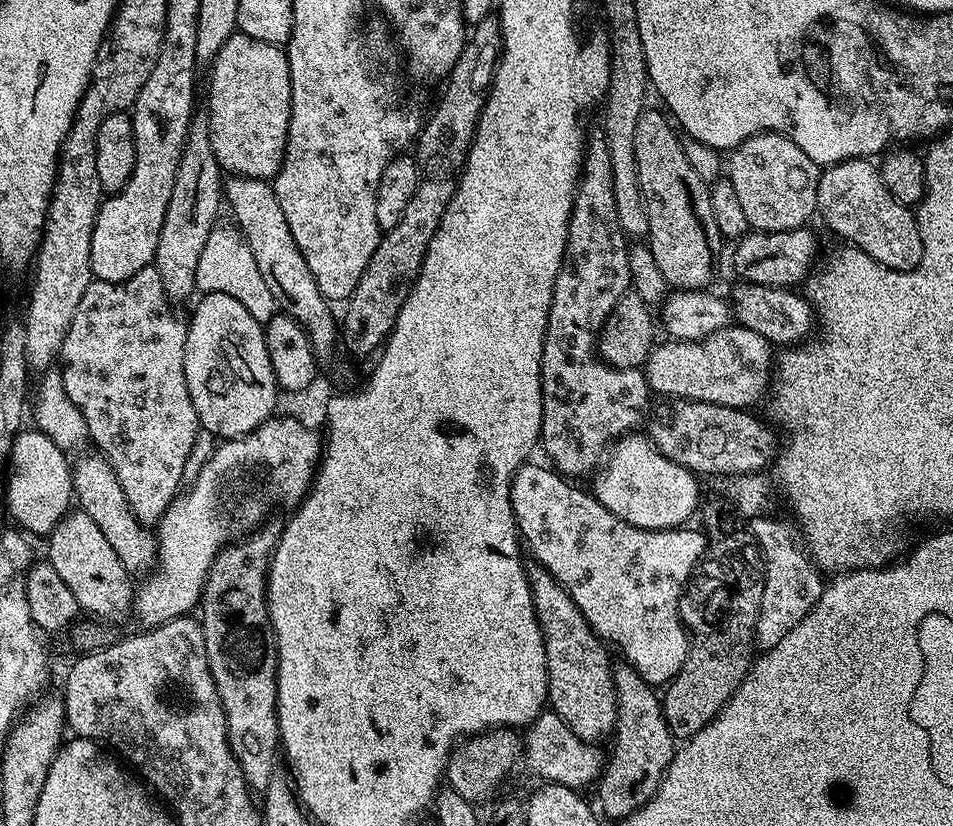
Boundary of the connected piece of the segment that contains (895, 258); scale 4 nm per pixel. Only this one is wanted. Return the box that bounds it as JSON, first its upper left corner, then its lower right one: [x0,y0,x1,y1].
[816,159,924,272]

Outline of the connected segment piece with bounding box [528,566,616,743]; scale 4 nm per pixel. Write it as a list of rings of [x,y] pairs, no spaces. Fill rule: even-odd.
[[[529,567],[528,581],[546,646],[549,707],[588,743],[598,742],[606,735],[609,737],[616,724],[616,696],[613,665],[608,664],[609,649],[588,625],[574,598],[570,598],[568,591],[545,568]]]

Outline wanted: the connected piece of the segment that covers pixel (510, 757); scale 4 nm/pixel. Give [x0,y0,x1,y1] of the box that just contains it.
[446,728,522,805]

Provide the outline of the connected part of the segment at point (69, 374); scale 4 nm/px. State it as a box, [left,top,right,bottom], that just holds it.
[58,266,201,526]

